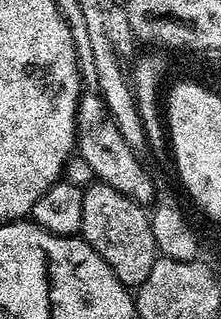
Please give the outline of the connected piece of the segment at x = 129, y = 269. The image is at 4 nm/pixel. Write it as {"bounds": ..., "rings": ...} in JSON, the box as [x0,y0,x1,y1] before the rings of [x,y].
{"bounds":[81,182,160,289],"rings":[[[93,182],[82,193],[84,219],[81,238],[86,240],[96,253],[104,259],[108,269],[127,289],[137,289],[152,273],[152,265],[160,257],[156,239],[153,237],[150,215],[143,204],[132,201],[124,193],[112,189],[107,183]]]}

